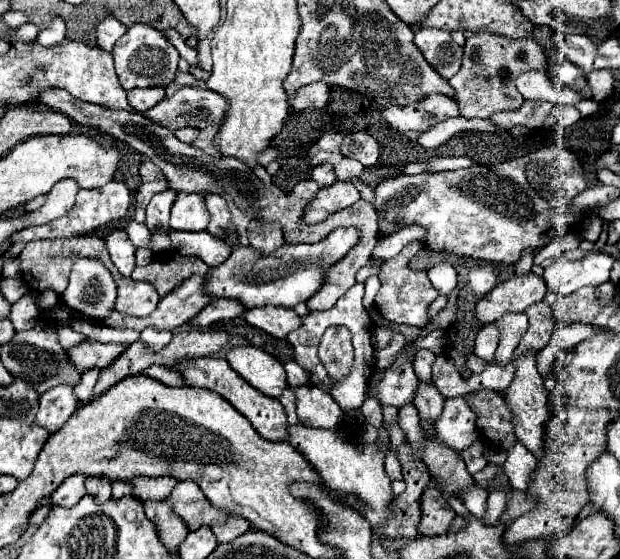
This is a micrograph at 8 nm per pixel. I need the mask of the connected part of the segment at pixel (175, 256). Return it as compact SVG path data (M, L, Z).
M167 250L155 254L153 262L135 268L131 278L149 282L157 288L159 296L167 296L173 288L177 288L183 280L187 280L193 274L209 272L209 266L197 258L197 256L181 256L177 250Z

